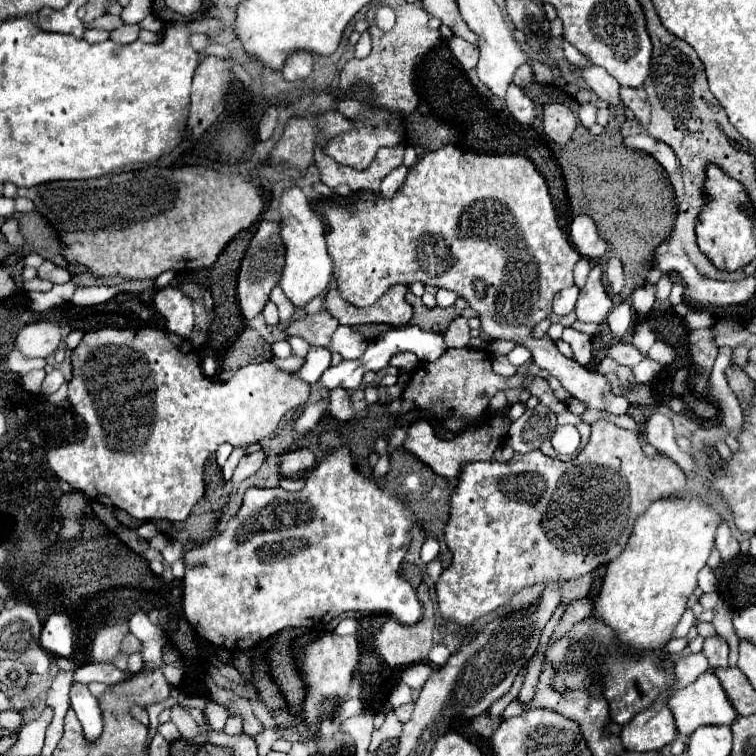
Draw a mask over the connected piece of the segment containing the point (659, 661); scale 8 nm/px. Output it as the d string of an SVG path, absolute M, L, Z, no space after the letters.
M586 617L548 649L546 661L552 663L556 669L556 681L552 683L552 687L558 691L562 691L564 687L574 689L602 679L612 721L616 721L618 725L626 725L638 711L650 707L660 691L664 691L664 687L672 683L674 659L668 651L656 651L650 655L642 655L640 659L622 657L620 649L612 641L612 635L614 633L602 621Z

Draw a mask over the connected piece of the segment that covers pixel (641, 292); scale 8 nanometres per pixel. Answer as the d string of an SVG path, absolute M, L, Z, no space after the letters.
M646 285L642 289L636 289L632 295L632 301L638 317L646 317L646 313L652 309L656 301L656 285Z

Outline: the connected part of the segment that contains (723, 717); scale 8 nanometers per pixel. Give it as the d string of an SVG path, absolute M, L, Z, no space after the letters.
M712 671L702 673L692 685L688 685L682 691L670 691L668 707L672 709L674 719L676 719L676 729L682 735L692 735L702 725L726 725L726 727L730 727L738 719L736 709L732 707L730 699L726 697L724 689L720 687L720 679L716 679L716 675Z

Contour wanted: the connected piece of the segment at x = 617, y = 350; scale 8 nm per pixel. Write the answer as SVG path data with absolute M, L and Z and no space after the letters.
M616 343L610 347L608 351L610 357L614 357L618 363L622 365L628 365L628 367L634 367L638 365L646 355L642 351L638 351L632 343Z

